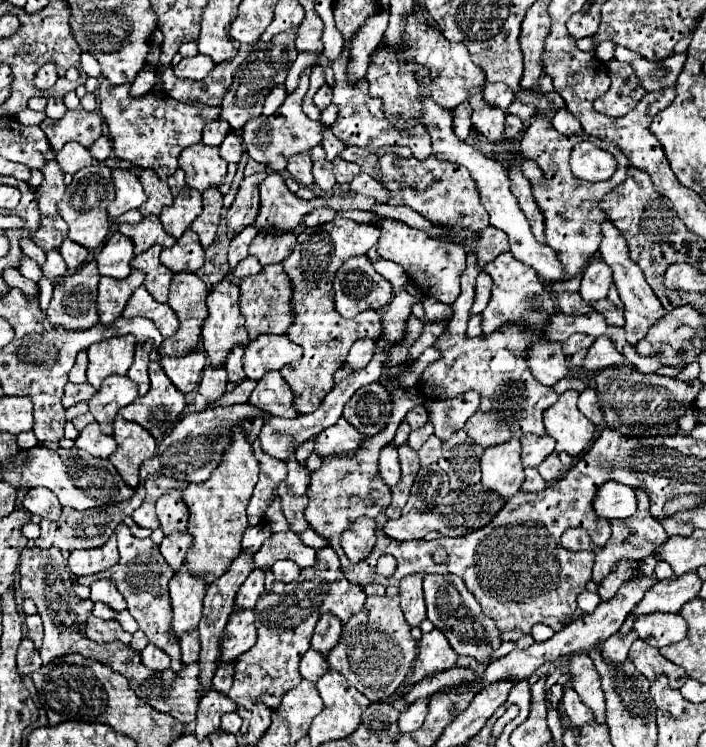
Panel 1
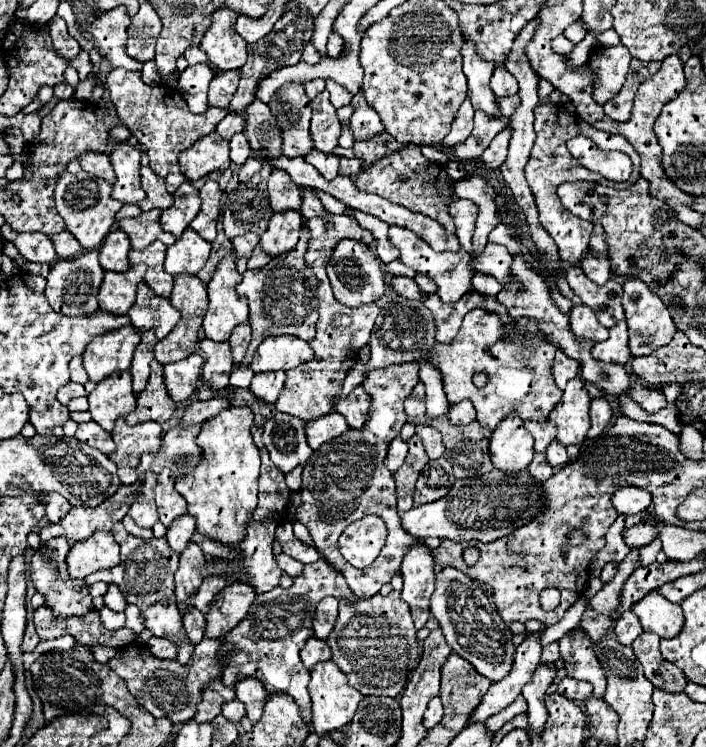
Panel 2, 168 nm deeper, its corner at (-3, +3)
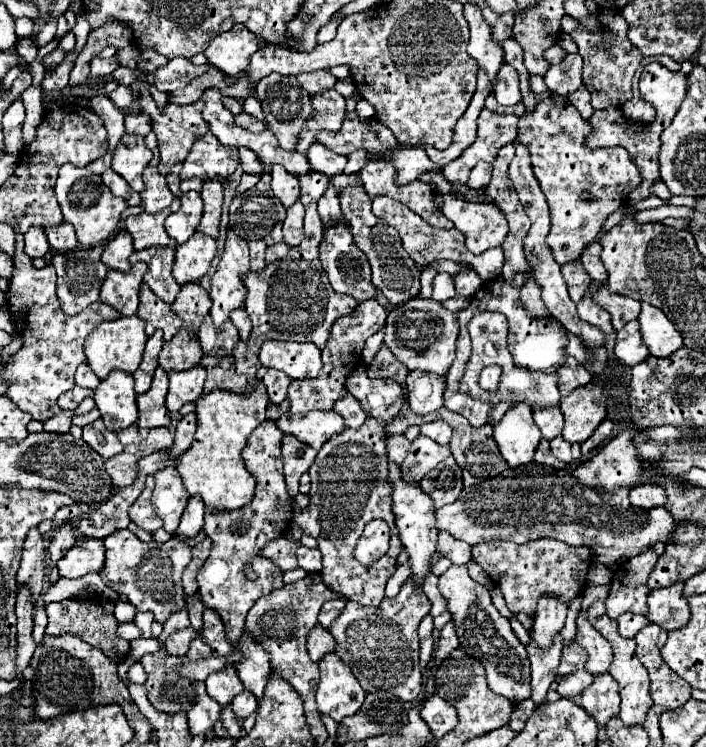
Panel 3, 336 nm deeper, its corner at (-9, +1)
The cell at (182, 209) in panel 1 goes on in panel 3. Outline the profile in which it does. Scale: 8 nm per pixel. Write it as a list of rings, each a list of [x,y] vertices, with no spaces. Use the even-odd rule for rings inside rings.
[[[187,191],[181,197],[181,209],[165,219],[165,229],[175,241],[185,243],[195,233],[201,215],[203,215],[201,195],[197,191]]]

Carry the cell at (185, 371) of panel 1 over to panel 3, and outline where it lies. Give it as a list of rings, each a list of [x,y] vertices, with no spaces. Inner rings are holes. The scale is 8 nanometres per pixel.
[[[201,365],[187,369],[187,371],[171,371],[171,385],[167,393],[167,409],[179,411],[185,403],[197,401],[203,393],[205,383],[205,369]]]

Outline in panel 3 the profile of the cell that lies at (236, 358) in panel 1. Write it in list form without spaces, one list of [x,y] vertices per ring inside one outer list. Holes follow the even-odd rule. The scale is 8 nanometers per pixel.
[[[241,307],[239,311],[235,311],[235,313],[231,315],[231,321],[233,321],[233,325],[239,329],[241,341],[247,341],[247,335],[251,335],[251,321],[249,321],[249,317],[247,317],[247,311]]]

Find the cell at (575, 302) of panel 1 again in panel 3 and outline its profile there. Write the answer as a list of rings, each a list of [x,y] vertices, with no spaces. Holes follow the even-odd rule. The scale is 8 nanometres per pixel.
[[[573,261],[569,265],[563,265],[561,267],[561,273],[567,281],[567,287],[569,287],[569,297],[573,299],[573,303],[581,303],[583,295],[585,295],[585,289],[591,285],[589,281],[589,275],[585,273],[585,269],[581,267],[579,261]]]

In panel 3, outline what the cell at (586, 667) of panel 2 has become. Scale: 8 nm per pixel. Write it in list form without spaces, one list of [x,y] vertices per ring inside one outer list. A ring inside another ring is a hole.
[[[579,613],[579,617],[577,617],[577,637],[575,637],[575,641],[587,651],[585,671],[593,673],[593,675],[607,673],[611,659],[613,659],[613,649],[601,637],[601,633],[587,621],[587,613]]]

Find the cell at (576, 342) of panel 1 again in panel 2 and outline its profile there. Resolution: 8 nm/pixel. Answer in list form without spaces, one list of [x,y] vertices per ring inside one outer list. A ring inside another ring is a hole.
[[[575,305],[569,315],[571,329],[575,337],[579,339],[593,339],[593,341],[605,341],[609,337],[609,331],[597,321],[597,315],[587,305]]]

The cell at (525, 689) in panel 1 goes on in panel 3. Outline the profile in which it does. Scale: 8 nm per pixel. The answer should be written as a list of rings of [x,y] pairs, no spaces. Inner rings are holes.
[[[523,699],[521,703],[517,703],[513,707],[513,713],[511,713],[511,719],[509,719],[509,727],[513,731],[521,731],[521,727],[525,725],[525,719],[535,711],[535,703],[531,699]]]

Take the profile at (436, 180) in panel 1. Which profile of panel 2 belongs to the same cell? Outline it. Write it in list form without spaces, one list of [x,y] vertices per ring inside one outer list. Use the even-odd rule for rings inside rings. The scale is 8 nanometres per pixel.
[[[407,145],[383,159],[371,163],[367,169],[363,169],[359,173],[359,177],[355,177],[355,185],[361,191],[377,193],[395,205],[403,205],[409,211],[423,213],[423,215],[439,221],[439,225],[443,225],[443,229],[447,233],[455,233],[453,217],[447,211],[447,205],[455,199],[455,195],[453,195],[455,181],[449,179],[447,171],[441,165],[427,161],[421,155],[421,149],[415,145]]]

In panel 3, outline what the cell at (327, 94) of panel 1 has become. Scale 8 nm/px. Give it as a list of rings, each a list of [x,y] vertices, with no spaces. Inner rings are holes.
[[[329,91],[329,95],[315,95],[313,97],[313,115],[299,135],[297,151],[307,153],[309,147],[317,141],[317,133],[321,129],[339,131],[343,115],[345,115],[343,95],[339,95],[337,91]]]

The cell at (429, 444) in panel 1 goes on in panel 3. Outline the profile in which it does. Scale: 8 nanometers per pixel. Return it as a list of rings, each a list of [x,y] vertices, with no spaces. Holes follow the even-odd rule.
[[[433,421],[421,425],[421,435],[433,439],[439,445],[447,445],[451,439],[451,427],[445,421]]]

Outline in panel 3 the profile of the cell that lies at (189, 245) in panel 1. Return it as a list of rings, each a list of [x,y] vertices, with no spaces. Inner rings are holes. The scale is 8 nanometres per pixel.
[[[195,231],[191,239],[175,249],[175,263],[173,263],[173,277],[179,285],[189,281],[199,281],[207,271],[217,253],[215,239]]]

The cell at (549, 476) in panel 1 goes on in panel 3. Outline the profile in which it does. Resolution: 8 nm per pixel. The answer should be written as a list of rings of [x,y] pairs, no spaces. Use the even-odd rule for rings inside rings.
[[[557,437],[557,439],[551,441],[551,451],[553,451],[553,455],[555,455],[559,461],[563,461],[563,463],[571,463],[571,461],[573,461],[573,459],[571,459],[571,445],[569,445],[563,437]]]

